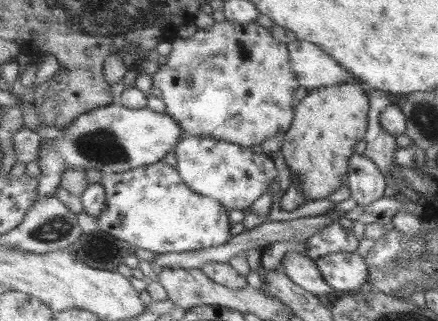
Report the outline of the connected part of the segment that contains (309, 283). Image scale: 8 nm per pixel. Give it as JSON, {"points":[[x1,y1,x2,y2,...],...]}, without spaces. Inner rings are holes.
{"points":[[288,252,282,261,282,268,297,284,303,286,317,296,335,292,321,272,320,265,316,260,309,258,305,253]]}

